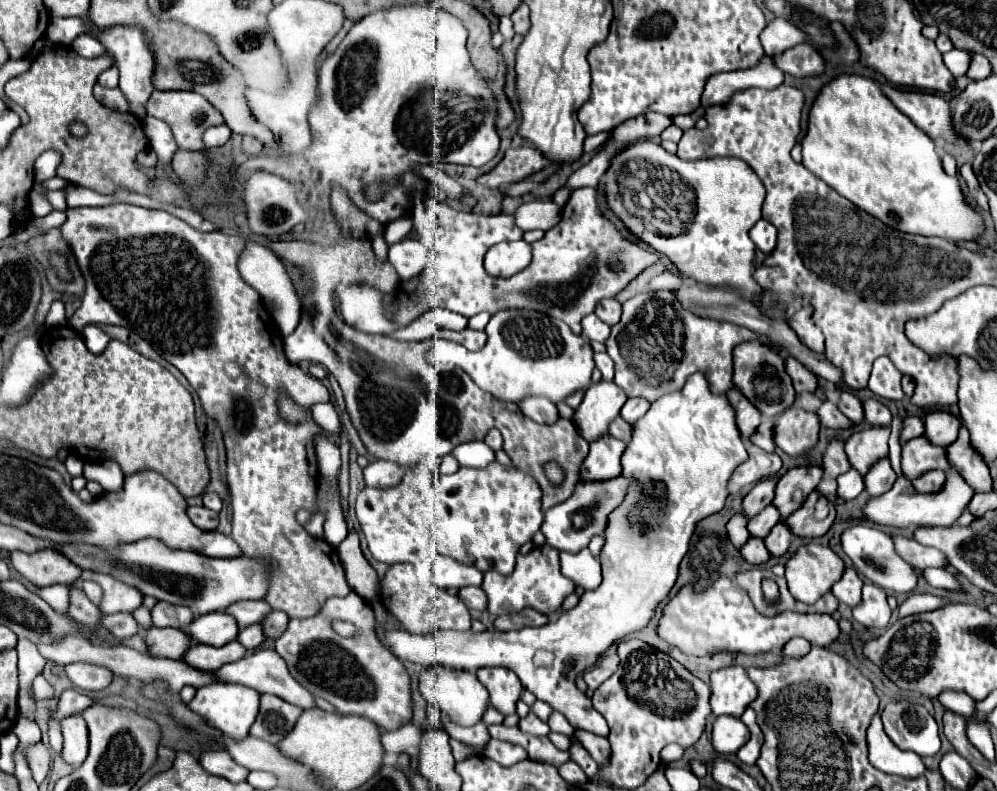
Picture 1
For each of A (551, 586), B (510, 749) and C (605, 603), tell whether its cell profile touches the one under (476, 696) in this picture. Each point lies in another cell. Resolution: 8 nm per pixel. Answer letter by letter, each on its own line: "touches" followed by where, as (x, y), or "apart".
A: apart
B: apart
C: touches (450, 669)

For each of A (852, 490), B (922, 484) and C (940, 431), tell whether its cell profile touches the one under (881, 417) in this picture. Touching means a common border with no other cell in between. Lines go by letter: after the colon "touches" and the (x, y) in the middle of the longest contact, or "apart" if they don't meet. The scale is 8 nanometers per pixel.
A: apart
B: apart
C: apart

